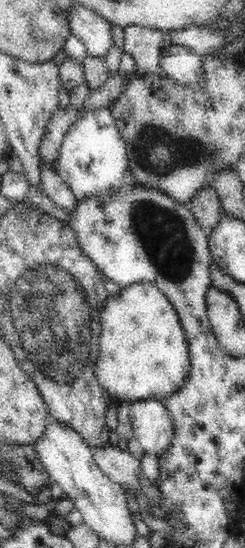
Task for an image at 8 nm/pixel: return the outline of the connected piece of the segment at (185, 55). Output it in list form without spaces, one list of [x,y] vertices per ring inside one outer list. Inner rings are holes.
[[[171,45],[163,50],[160,65],[165,76],[179,84],[197,84],[202,80],[204,56],[199,56],[186,45]]]

